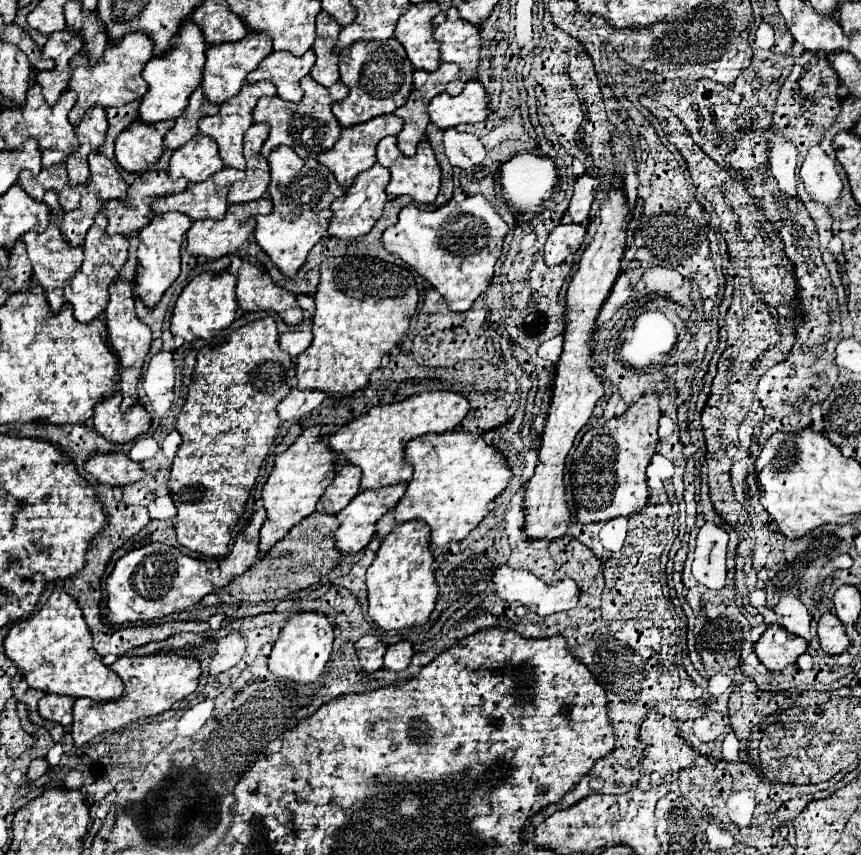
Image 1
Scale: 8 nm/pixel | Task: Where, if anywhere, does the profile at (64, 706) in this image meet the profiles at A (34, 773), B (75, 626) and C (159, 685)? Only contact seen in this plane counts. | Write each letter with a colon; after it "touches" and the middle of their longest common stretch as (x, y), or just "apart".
A: apart
B: touches (61, 694)
C: touches (72, 714)

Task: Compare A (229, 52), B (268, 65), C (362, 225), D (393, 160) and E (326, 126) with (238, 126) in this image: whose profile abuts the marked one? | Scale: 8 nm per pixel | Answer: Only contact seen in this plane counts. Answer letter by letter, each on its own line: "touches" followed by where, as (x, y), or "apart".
A: touches (234, 95)
B: touches (265, 80)
C: apart
D: apart
E: touches (256, 105)

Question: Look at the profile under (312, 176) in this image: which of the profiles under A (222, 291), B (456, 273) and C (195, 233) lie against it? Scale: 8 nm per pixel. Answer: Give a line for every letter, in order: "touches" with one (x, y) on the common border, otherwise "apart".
A: apart
B: apart
C: touches (263, 214)

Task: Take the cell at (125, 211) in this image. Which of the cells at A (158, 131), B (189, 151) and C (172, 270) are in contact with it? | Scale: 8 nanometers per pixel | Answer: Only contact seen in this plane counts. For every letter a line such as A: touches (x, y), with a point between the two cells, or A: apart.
A: touches (146, 171)
B: touches (178, 179)
C: touches (147, 224)

